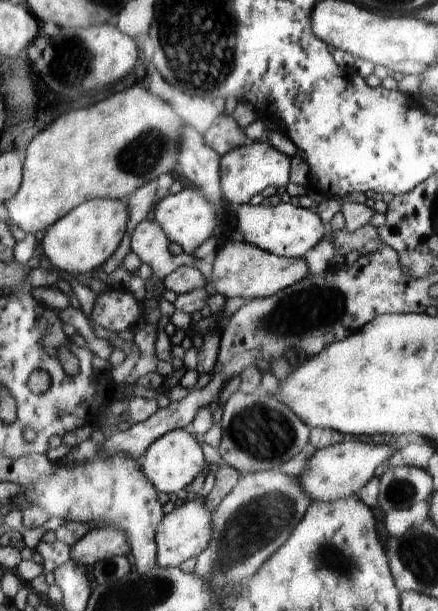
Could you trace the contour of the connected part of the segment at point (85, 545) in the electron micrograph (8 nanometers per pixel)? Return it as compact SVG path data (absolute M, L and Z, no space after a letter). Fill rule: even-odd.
M92 528L72 546L71 558L79 564L93 566L112 556L126 555L130 550L129 542L123 532L113 528Z

